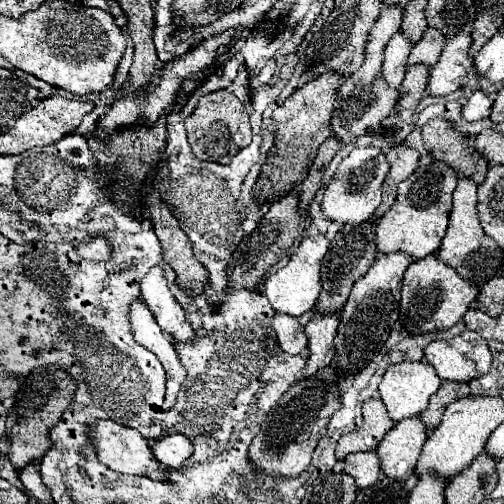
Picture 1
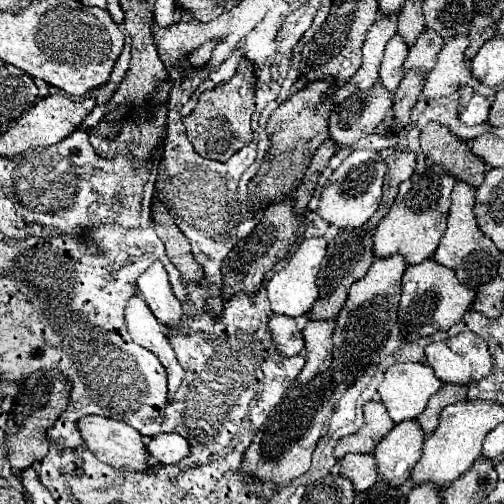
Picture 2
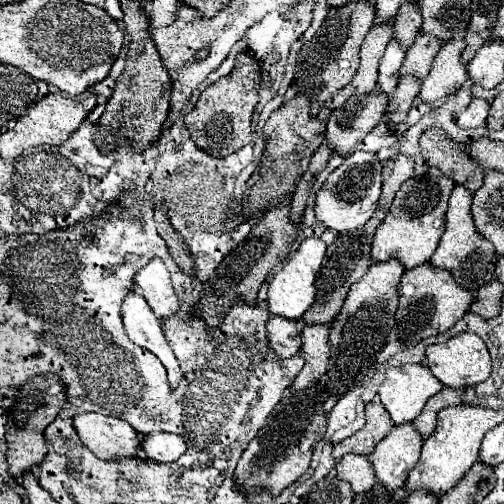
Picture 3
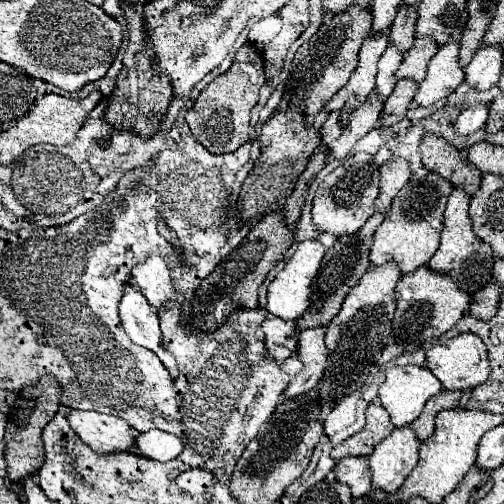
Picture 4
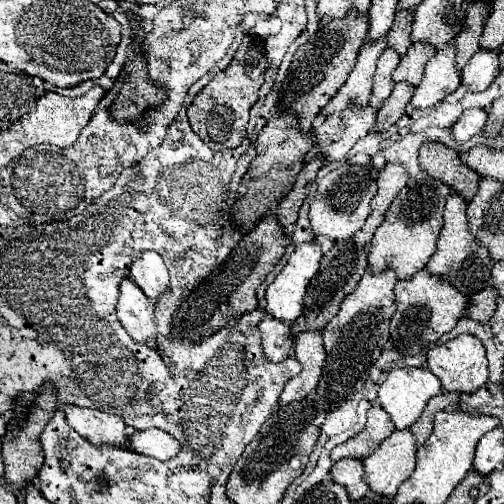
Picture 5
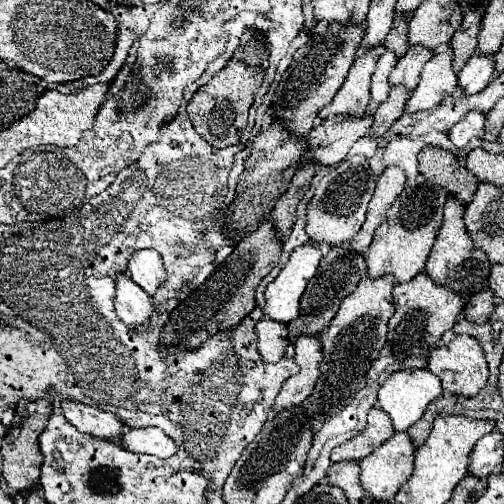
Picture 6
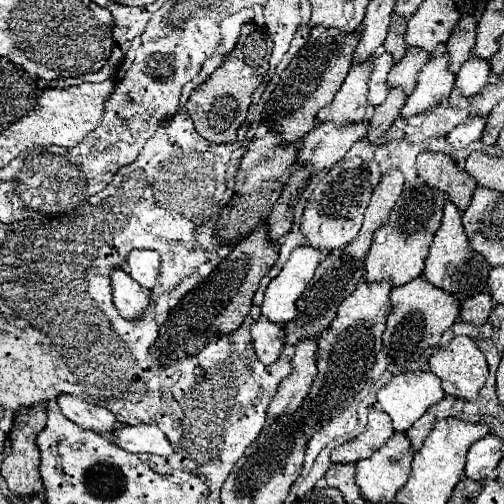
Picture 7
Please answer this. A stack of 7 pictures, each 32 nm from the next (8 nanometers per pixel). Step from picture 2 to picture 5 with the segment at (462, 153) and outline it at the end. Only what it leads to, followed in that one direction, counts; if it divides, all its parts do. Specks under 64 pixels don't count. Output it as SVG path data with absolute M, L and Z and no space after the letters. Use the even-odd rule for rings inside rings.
M426 142L420 148L420 168L434 180L448 184L448 188L466 202L470 202L478 190L480 176L462 164L462 158L454 150L438 142Z

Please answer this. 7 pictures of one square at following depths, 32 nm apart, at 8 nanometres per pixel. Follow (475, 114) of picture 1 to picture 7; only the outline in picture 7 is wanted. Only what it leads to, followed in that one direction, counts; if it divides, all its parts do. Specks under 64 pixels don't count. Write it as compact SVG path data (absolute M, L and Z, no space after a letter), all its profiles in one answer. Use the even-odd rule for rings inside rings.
M472 118L460 126L456 126L448 136L448 144L452 144L454 150L464 150L470 142L478 140L484 130L484 118Z

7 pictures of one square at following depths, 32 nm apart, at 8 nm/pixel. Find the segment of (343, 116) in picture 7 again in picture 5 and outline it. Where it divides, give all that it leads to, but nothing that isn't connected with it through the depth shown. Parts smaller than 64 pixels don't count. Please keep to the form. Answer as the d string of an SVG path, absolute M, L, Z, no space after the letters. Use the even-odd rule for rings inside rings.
M384 40L366 42L362 46L358 60L356 60L346 84L334 94L334 98L328 102L328 106L322 108L324 116L328 116L336 110L346 110L350 106L364 108L364 104L368 104L370 92L372 92L372 76L374 76L376 62L384 48L386 48Z

